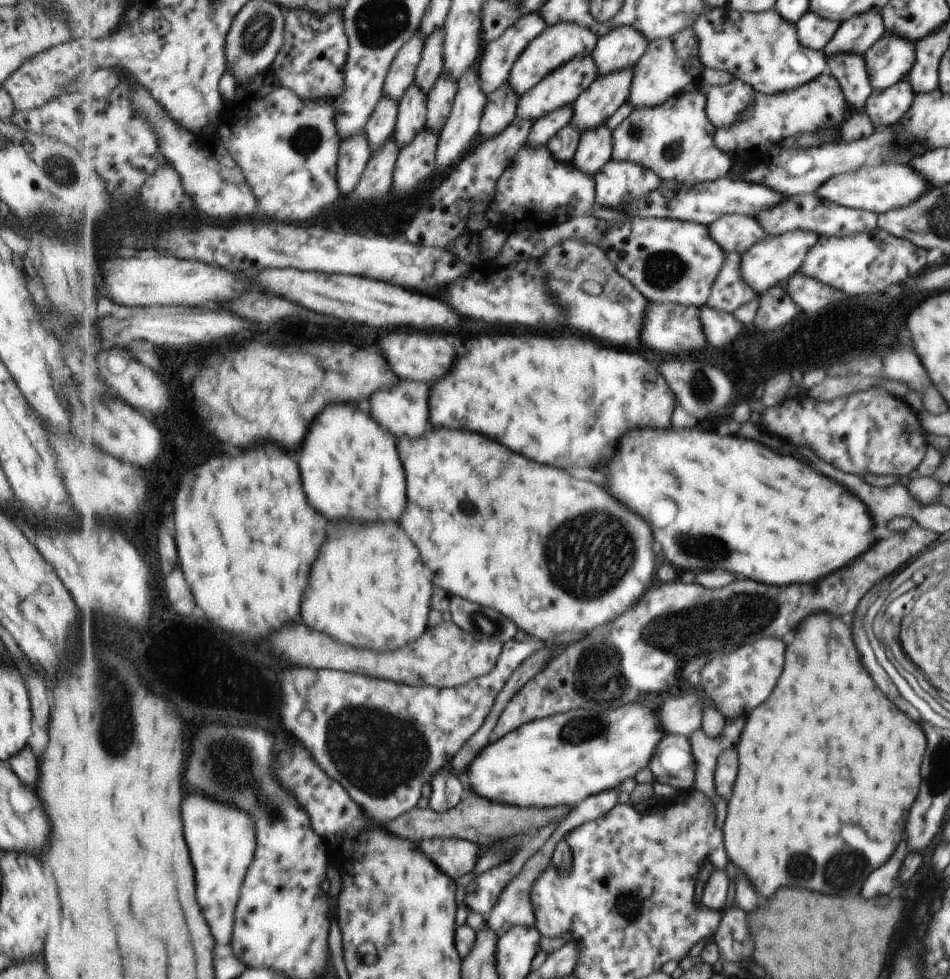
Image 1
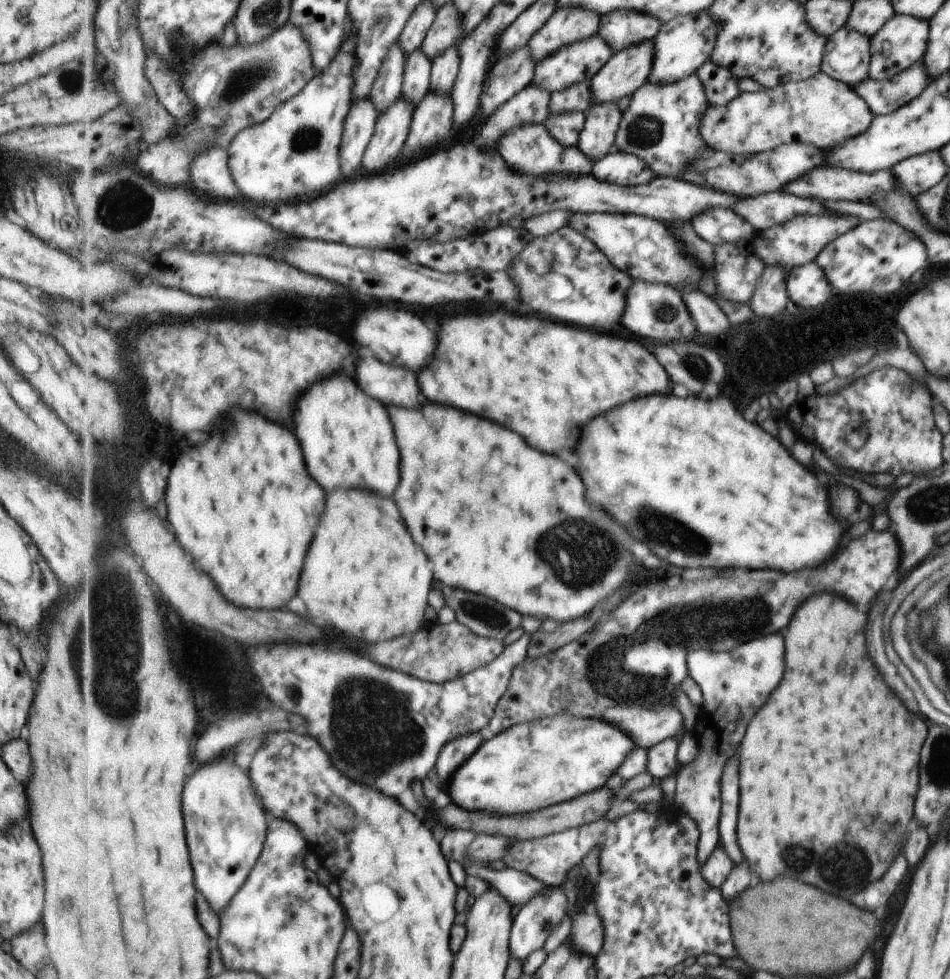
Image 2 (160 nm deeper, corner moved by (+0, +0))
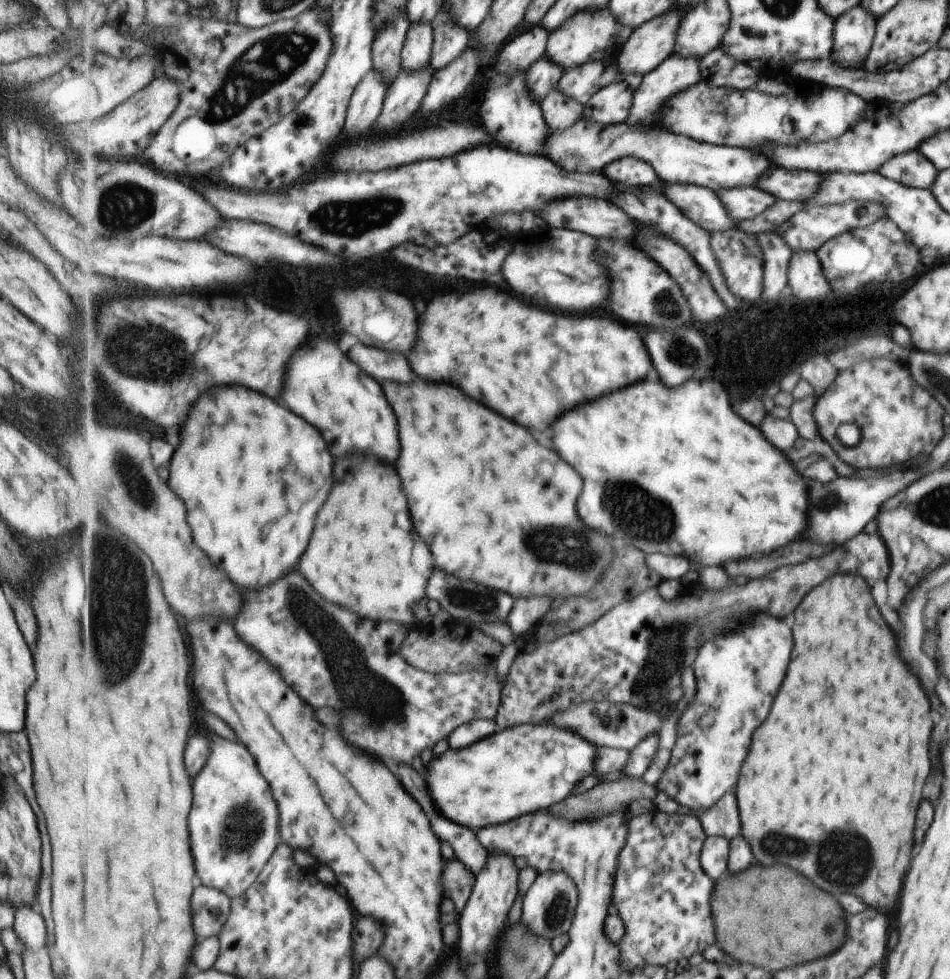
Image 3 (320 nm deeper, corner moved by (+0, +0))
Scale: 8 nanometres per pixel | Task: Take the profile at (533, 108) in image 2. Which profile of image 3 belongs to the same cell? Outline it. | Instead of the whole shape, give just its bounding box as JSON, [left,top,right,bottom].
[529,55,564,100]

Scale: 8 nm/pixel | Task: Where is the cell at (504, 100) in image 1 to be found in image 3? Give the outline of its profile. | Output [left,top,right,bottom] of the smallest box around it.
[494,25,550,76]

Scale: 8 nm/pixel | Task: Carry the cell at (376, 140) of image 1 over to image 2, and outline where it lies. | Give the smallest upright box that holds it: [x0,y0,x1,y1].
[371,42,406,116]

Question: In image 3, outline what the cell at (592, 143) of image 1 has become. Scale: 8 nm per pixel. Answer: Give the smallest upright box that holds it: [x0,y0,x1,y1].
[585,82,634,125]

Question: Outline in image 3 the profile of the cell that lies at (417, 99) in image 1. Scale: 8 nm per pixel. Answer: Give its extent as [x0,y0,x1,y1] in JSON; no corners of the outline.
[402,21,434,71]

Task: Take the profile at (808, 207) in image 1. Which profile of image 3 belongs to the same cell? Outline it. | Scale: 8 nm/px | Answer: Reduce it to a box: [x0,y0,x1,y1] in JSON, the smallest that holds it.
[717,186,775,221]

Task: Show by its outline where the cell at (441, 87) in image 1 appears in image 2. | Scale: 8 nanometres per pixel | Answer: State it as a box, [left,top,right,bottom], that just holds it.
[430,45,461,95]

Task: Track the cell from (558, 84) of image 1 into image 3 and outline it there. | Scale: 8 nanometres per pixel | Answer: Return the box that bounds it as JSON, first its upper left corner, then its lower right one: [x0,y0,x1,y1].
[545,7,633,70]

